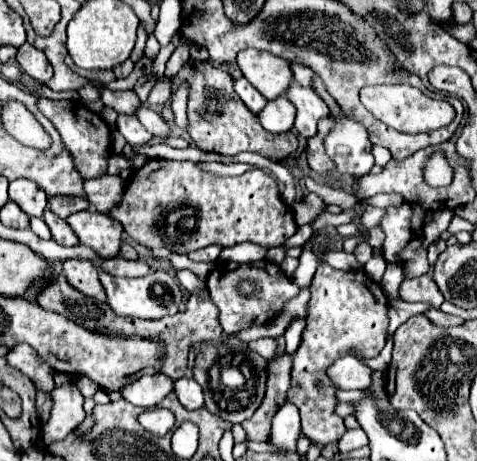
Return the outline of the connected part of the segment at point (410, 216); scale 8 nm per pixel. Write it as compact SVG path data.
M403 203L401 207L387 207L387 215L381 221L385 231L383 257L387 263L399 263L405 277L419 277L431 269L427 261L427 249L421 247L423 209L419 203Z

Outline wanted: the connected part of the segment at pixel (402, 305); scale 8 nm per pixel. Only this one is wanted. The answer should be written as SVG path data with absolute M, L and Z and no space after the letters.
M398 299L390 303L388 315L389 325L387 328L386 339L393 336L397 327L412 316L423 314L431 306L427 303L408 303Z

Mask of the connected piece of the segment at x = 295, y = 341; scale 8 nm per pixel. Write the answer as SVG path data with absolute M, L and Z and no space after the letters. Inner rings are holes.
M297 317L297 319L293 319L293 321L287 325L287 329L285 329L283 337L285 337L285 341L287 341L287 353L289 353L289 355L293 355L293 353L295 353L295 349L299 347L303 327L305 327L305 323L303 323L303 319L299 319L299 317Z

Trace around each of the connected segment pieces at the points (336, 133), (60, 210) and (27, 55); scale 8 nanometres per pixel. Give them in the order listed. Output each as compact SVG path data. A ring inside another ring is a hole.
M349 117L335 121L335 129L325 139L325 151L341 167L343 175L367 175L373 167L373 145L367 131Z
M51 197L49 205L51 205L51 211L55 215L59 215L61 219L67 219L69 215L87 209L89 201L87 199L77 199L77 197Z
M23 43L19 49L17 49L17 61L21 63L21 69L25 73L29 73L31 77L39 79L41 83L47 83L53 75L53 67L51 63L45 59L45 53L35 49L33 45L29 43Z

